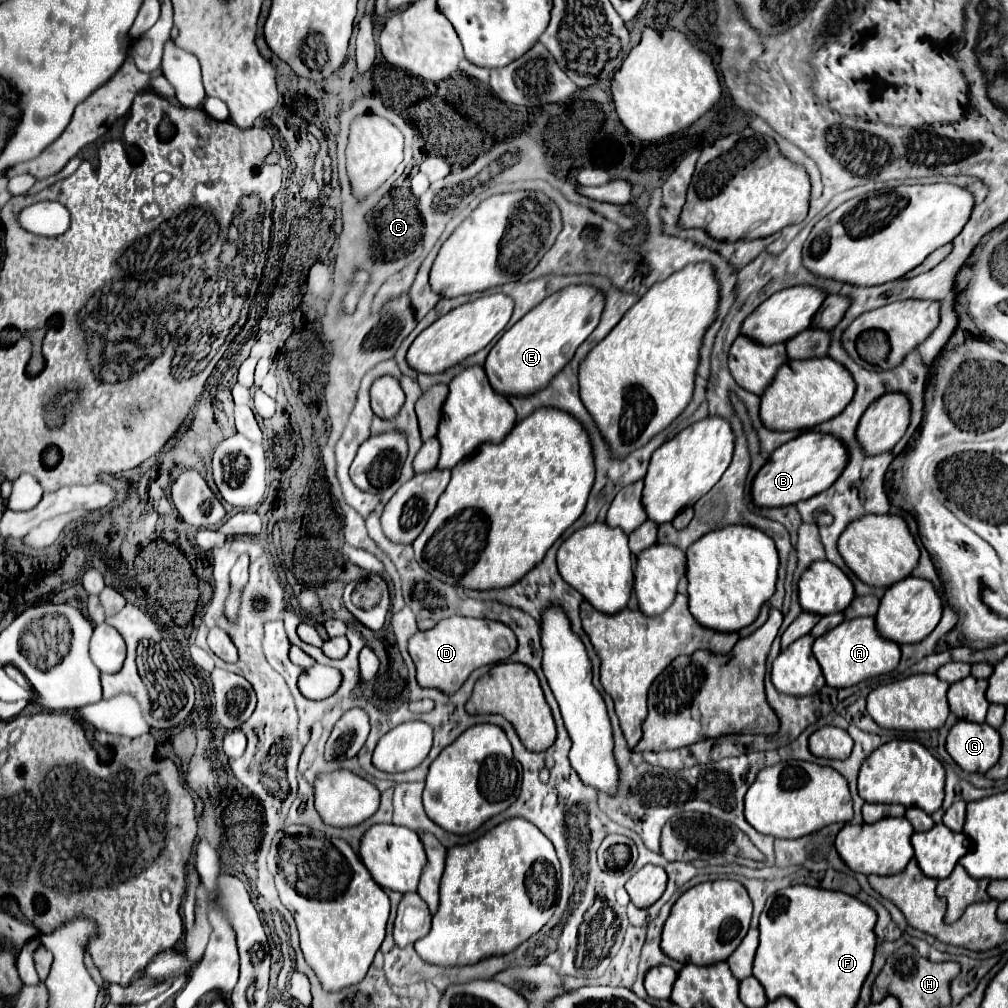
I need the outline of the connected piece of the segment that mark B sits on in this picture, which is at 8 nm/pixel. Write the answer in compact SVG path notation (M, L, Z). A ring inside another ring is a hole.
M806 431L778 447L768 463L760 469L752 485L754 503L760 507L796 505L798 501L826 491L826 487L830 487L830 483L842 475L842 467L846 467L846 447L842 447L842 441L834 439L834 435Z

